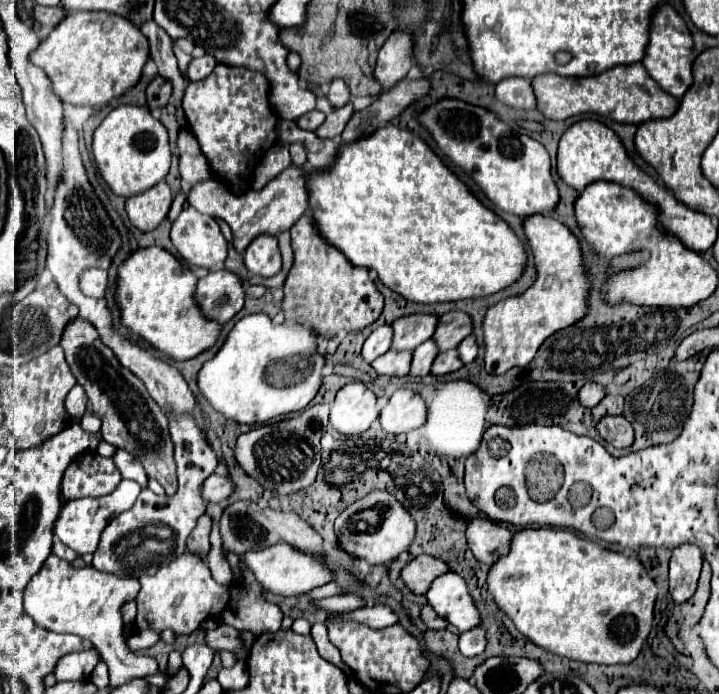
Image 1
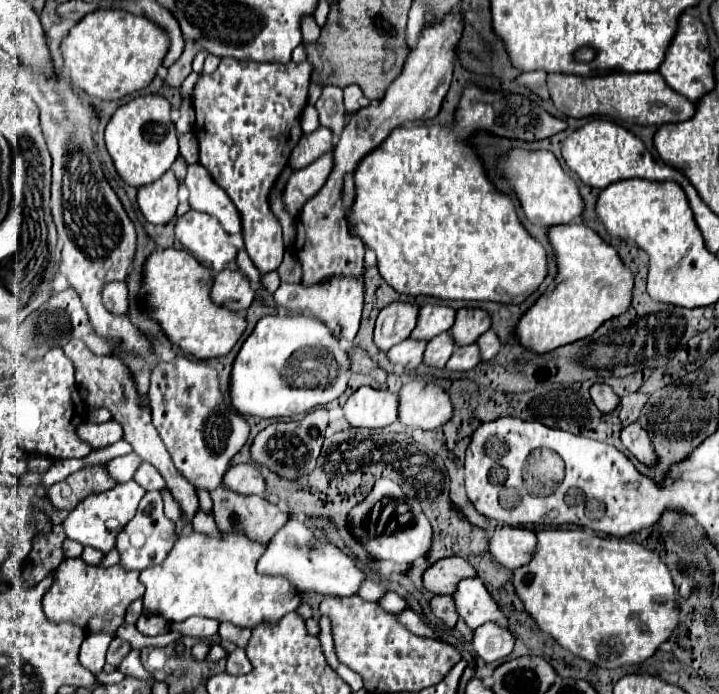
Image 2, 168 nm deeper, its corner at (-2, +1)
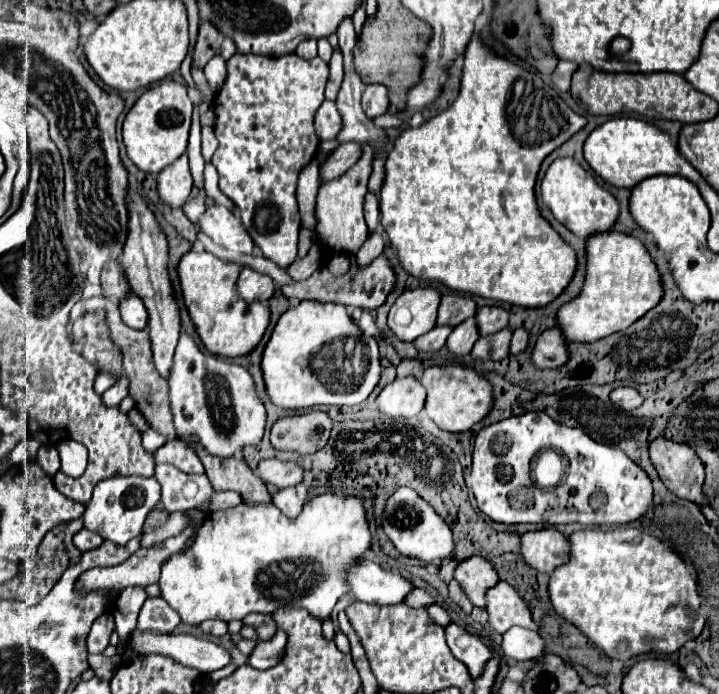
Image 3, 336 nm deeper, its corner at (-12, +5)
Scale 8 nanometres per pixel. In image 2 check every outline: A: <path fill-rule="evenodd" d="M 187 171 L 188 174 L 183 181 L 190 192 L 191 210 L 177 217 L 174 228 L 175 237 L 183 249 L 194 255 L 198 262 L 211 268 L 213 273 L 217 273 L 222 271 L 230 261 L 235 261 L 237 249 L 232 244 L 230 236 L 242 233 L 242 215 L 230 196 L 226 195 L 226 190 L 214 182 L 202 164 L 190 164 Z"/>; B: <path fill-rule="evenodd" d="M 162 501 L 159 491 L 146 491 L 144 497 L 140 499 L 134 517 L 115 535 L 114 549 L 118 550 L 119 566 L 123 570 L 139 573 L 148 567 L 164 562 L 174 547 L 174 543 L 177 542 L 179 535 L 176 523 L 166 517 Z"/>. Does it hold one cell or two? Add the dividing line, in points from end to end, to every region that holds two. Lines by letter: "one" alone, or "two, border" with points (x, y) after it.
A: two, border (191, 209), (208, 213), (230, 235)
B: one

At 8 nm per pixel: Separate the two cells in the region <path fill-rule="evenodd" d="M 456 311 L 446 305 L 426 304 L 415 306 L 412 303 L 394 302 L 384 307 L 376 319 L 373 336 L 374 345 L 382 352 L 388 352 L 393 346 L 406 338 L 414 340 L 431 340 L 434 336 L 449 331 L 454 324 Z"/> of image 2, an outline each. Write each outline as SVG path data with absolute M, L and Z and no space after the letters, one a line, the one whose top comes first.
M400 301L384 307L375 322L374 345L382 352L388 352L399 342L406 340L416 326L418 312L419 306Z
M426 304L419 307L416 326L409 338L427 341L449 331L454 324L456 311L446 305Z

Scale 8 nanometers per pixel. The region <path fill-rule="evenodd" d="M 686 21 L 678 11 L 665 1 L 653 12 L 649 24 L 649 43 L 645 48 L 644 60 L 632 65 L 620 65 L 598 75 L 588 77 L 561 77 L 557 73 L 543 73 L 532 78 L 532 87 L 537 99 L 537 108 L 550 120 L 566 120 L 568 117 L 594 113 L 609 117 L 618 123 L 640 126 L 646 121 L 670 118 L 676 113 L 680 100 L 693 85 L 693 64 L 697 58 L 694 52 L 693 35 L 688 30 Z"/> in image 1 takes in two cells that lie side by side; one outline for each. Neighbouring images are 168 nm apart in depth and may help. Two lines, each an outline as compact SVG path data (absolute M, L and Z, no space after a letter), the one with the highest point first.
M665 1L653 12L652 23L649 24L649 43L645 48L645 57L641 63L650 77L660 85L664 92L681 100L693 85L693 64L697 58L694 52L693 35L688 30L686 21L678 11Z
M641 62L611 67L588 77L561 77L557 73L543 73L532 78L532 87L538 110L550 120L566 120L575 115L594 113L618 123L640 126L646 121L670 118L680 106L680 100L664 92Z

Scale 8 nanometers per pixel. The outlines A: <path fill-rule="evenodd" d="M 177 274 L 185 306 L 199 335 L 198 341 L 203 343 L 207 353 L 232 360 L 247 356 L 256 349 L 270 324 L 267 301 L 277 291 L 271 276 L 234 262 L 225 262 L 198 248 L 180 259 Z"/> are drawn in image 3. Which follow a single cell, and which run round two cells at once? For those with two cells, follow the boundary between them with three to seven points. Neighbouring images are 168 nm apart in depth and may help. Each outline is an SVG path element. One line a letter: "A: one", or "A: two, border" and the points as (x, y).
A: two, border (242, 267), (236, 280), (237, 293), (245, 301), (261, 301), (266, 303)

